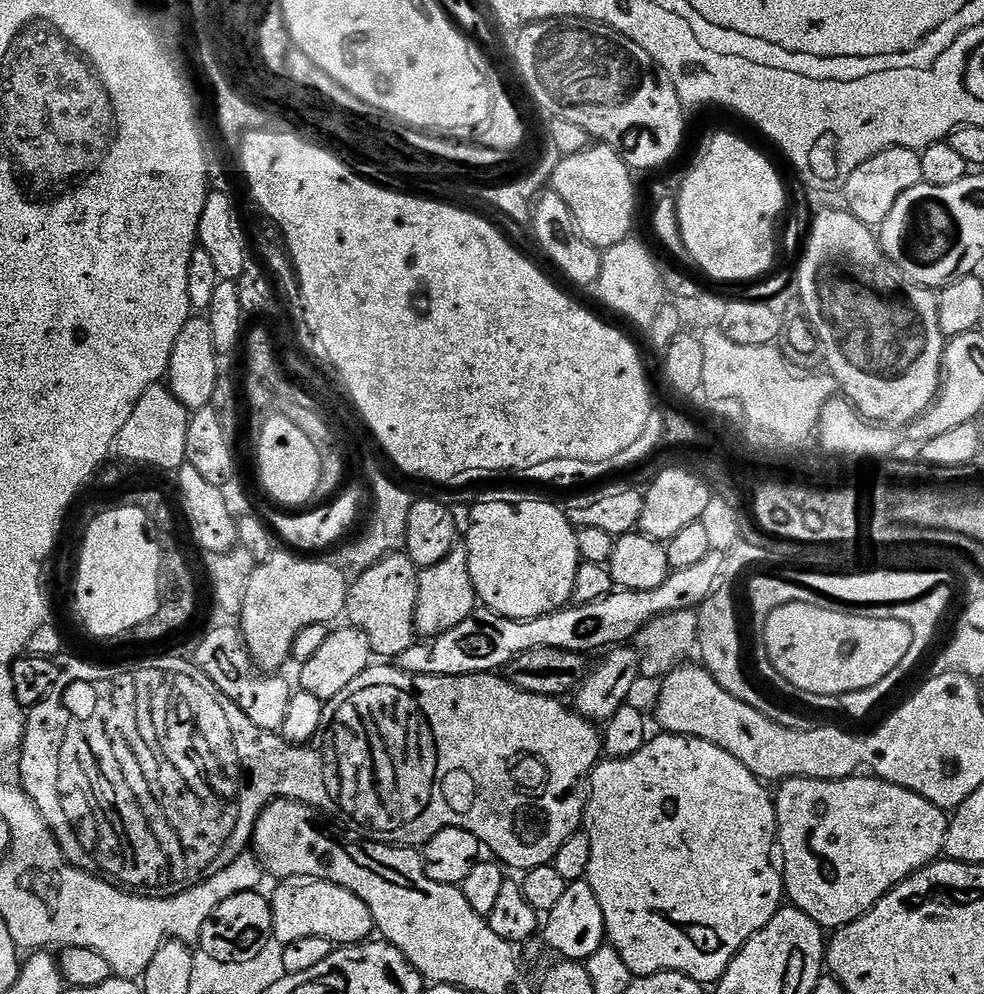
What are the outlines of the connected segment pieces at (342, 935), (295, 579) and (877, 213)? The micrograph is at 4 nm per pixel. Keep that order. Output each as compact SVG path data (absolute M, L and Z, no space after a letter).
M296 876L292 880L282 880L275 885L276 893L271 893L270 903L272 906L272 917L274 918L273 937L282 944L298 942L298 938L326 938L333 946L347 946L349 944L362 944L373 935L376 923L370 914L370 906L358 898L350 890L338 886L334 882L315 880L309 876Z
M273 551L267 561L257 563L254 574L250 574L250 586L246 586L246 602L242 602L242 614L238 621L240 634L252 656L252 663L260 671L269 674L279 673L280 667L292 660L294 638L298 638L298 634L302 634L306 626L331 625L336 622L332 620L341 619L348 597L349 581L336 569L335 563L328 561L327 564L324 560L316 560L320 558L305 558L303 555L288 552Z
M887 148L882 154L874 154L844 183L842 195L848 199L847 211L854 214L864 224L878 226L894 210L894 202L914 186L922 182L922 162L920 152L914 148Z

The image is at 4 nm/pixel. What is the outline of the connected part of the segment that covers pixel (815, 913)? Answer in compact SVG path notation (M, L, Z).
M857 774L848 776L844 780L811 780L803 776L793 780L783 781L780 789L775 789L774 799L776 802L776 831L778 833L778 852L784 855L782 860L782 875L784 877L784 890L791 907L802 910L814 922L818 922L825 930L845 928L850 922L862 918L878 903L891 888L896 888L907 876L913 876L918 870L922 870L927 864L934 864L941 859L946 834L948 833L949 813L945 809L934 806L926 798L906 790L902 786L894 786L885 780L876 779L875 775Z

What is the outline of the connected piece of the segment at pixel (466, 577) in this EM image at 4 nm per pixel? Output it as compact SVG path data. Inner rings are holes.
M458 546L450 550L450 554L442 558L442 562L434 562L434 566L419 569L414 610L417 637L431 638L446 634L446 630L454 630L458 622L466 622L466 618L470 618L477 608L478 601L474 582L470 578L470 558L467 547Z

